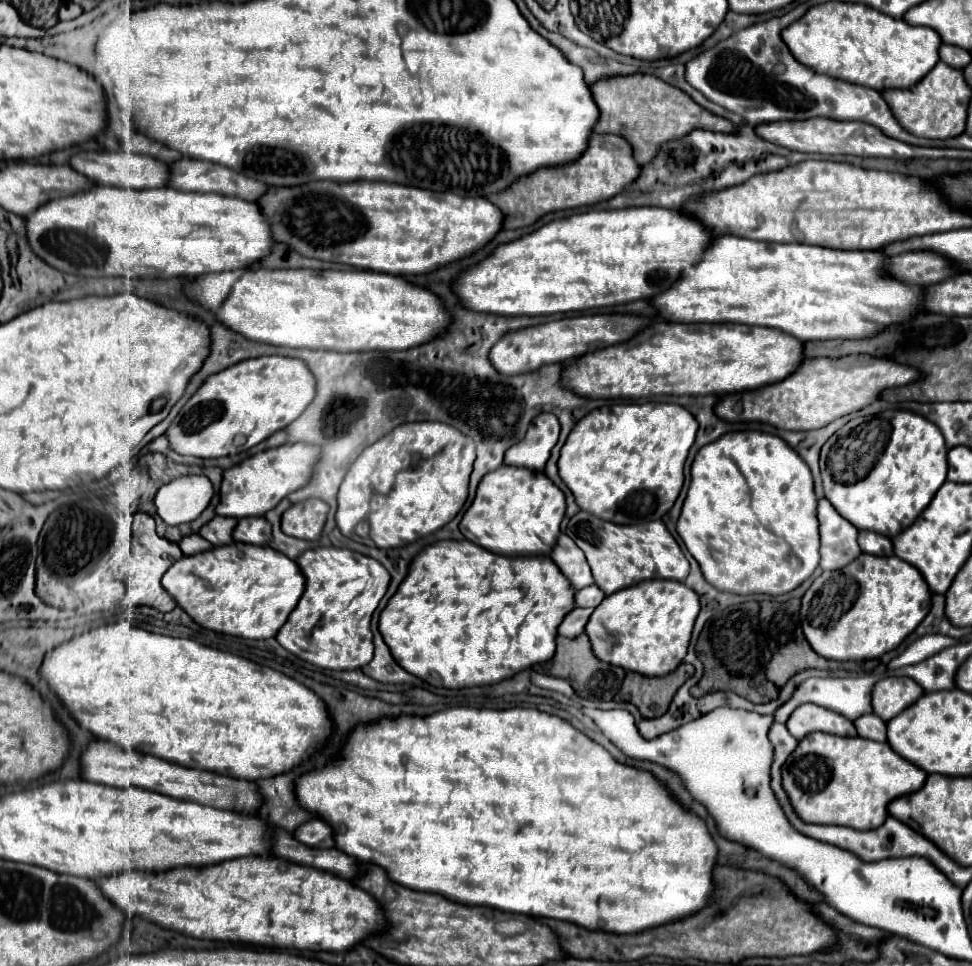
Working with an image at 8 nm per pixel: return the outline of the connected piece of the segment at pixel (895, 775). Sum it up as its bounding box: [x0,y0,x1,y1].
[783,732,927,830]

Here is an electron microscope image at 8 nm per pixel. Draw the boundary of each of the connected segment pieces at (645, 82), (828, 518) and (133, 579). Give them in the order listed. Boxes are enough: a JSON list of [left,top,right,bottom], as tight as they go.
[[589,74,735,164],[817,500,861,570],[123,512,183,612]]

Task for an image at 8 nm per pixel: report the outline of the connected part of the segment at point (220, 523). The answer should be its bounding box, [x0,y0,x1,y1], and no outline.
[199,516,237,546]

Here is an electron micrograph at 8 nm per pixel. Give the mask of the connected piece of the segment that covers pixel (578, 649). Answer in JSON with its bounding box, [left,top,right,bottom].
[549,634,625,700]

